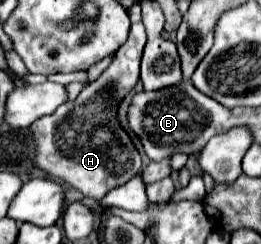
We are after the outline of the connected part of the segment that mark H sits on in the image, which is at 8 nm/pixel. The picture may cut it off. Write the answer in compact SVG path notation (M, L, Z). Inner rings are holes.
M142 22L132 23L128 41L116 51L108 69L92 83L88 83L76 101L60 105L52 115L34 121L30 131L36 137L36 165L56 179L70 183L86 197L102 199L114 187L124 185L142 171L140 153L130 137L116 121L118 103L138 83L140 59L146 43L146 30Z

